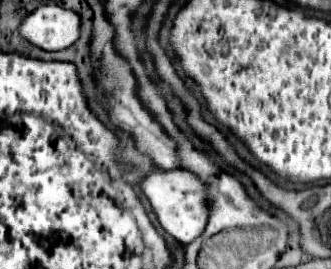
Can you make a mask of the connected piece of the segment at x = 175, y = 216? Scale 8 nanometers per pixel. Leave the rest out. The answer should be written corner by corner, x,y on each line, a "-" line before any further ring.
157,169
153,175
143,179
141,189
147,195
165,233
175,237
183,245
191,243
205,231
209,221
209,197
207,197
205,183
195,173
185,169
175,169
175,171

